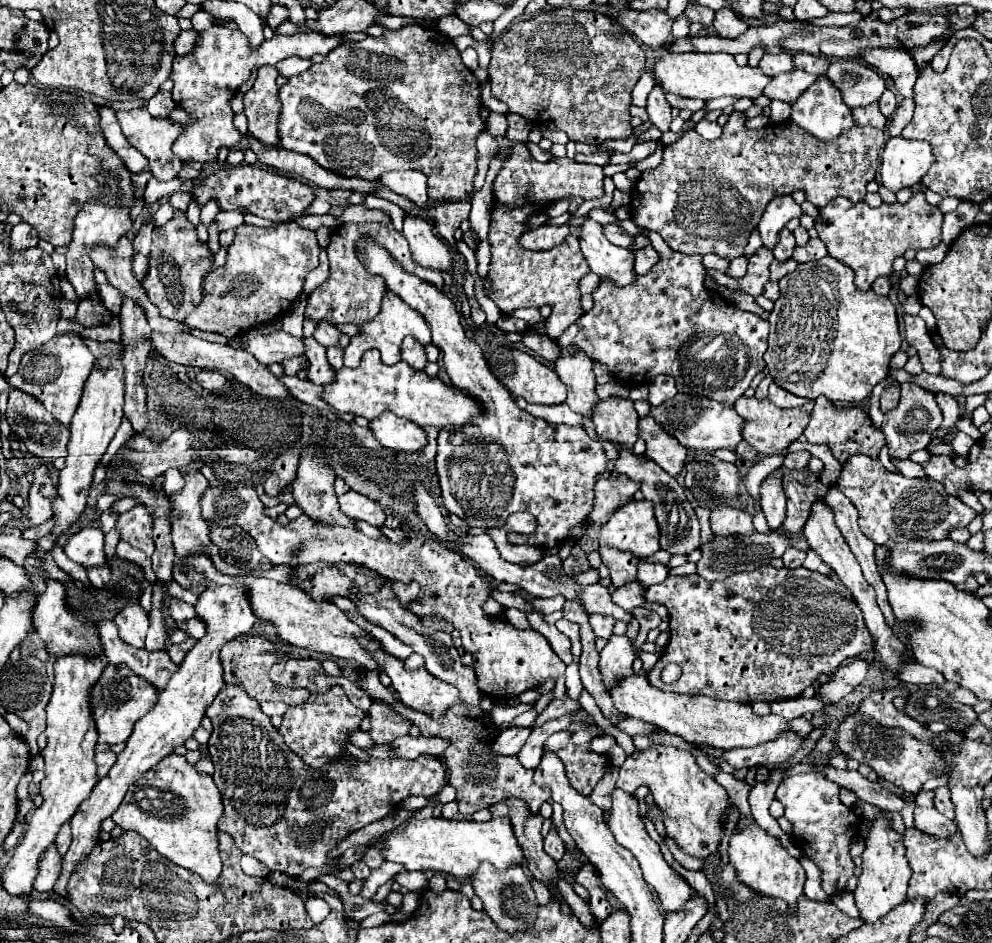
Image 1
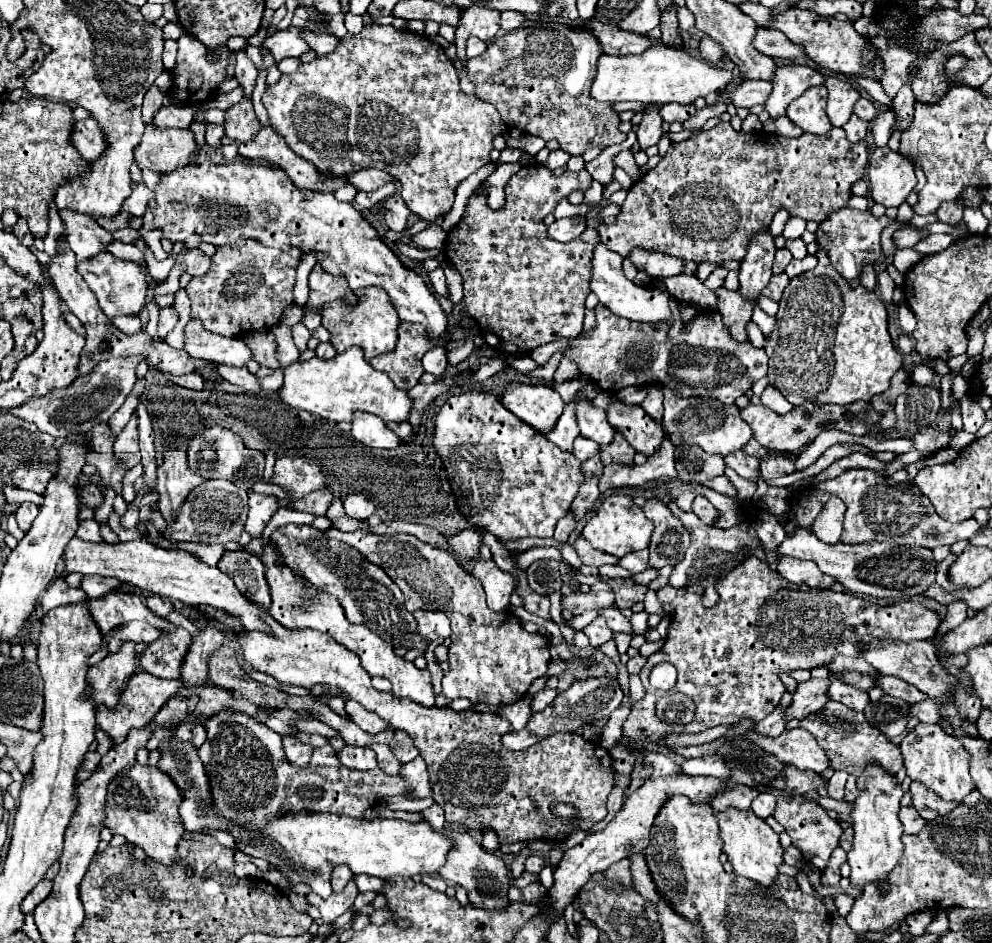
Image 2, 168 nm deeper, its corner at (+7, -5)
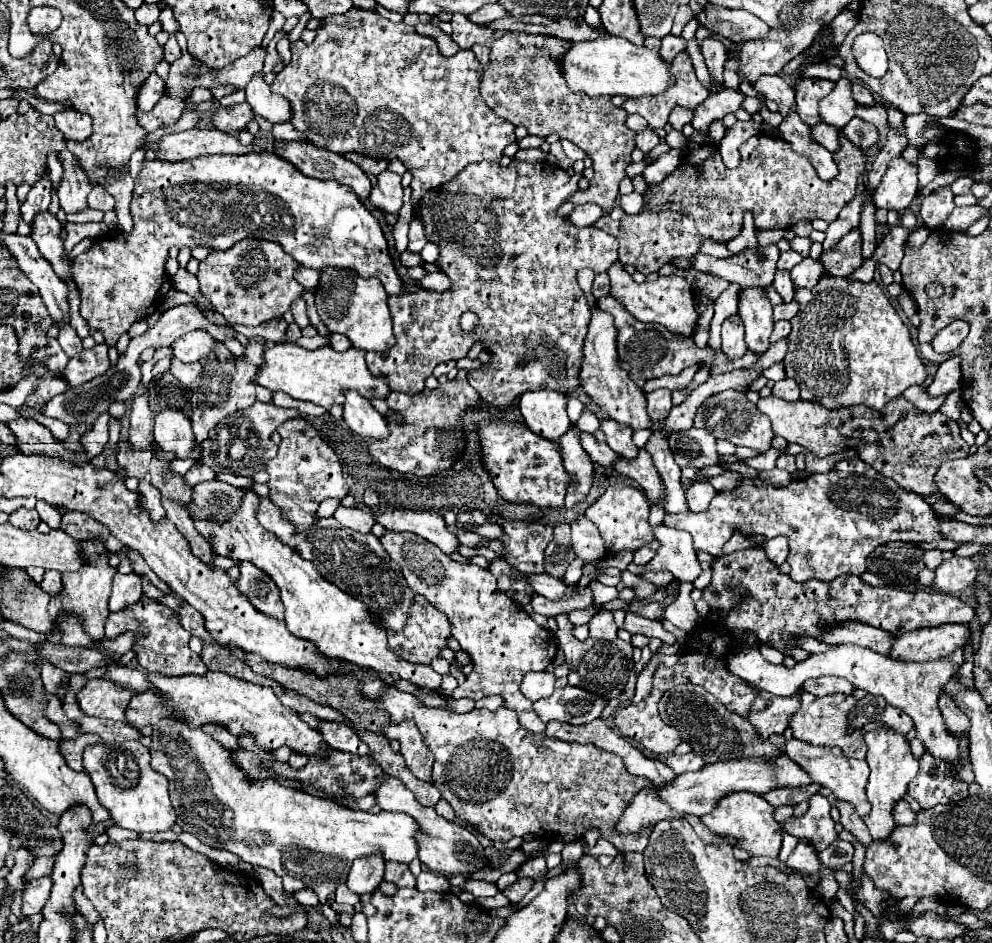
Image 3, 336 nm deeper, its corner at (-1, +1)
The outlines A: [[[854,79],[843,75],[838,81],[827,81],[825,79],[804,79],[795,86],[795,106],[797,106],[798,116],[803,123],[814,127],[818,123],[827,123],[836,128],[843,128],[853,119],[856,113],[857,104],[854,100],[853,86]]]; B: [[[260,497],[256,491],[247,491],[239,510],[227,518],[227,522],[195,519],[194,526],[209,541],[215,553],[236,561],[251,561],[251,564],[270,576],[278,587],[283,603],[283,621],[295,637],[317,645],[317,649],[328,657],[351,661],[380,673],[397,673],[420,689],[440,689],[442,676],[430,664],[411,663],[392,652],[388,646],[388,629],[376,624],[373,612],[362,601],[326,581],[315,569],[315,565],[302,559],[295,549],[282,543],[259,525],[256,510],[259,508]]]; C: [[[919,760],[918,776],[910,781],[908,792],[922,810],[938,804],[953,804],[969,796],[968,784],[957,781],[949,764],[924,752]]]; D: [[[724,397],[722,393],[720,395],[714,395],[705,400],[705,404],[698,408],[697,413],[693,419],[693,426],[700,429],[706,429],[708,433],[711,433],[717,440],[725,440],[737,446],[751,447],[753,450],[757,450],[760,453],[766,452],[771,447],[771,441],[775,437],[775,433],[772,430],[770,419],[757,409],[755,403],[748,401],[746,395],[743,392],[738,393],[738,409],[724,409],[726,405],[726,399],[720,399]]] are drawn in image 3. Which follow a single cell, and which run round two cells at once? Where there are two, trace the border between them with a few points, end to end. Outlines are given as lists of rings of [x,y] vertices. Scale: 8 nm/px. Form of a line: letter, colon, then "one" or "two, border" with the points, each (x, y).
A: two, border (835, 82), (833, 88), (818, 105), (818, 114), (823, 121)
B: one
C: one
D: one

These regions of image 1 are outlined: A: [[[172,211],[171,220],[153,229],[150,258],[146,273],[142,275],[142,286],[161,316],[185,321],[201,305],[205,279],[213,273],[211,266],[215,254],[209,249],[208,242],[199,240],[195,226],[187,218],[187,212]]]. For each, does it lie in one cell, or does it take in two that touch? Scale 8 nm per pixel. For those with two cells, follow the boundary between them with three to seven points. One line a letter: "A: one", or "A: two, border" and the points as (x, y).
A: one

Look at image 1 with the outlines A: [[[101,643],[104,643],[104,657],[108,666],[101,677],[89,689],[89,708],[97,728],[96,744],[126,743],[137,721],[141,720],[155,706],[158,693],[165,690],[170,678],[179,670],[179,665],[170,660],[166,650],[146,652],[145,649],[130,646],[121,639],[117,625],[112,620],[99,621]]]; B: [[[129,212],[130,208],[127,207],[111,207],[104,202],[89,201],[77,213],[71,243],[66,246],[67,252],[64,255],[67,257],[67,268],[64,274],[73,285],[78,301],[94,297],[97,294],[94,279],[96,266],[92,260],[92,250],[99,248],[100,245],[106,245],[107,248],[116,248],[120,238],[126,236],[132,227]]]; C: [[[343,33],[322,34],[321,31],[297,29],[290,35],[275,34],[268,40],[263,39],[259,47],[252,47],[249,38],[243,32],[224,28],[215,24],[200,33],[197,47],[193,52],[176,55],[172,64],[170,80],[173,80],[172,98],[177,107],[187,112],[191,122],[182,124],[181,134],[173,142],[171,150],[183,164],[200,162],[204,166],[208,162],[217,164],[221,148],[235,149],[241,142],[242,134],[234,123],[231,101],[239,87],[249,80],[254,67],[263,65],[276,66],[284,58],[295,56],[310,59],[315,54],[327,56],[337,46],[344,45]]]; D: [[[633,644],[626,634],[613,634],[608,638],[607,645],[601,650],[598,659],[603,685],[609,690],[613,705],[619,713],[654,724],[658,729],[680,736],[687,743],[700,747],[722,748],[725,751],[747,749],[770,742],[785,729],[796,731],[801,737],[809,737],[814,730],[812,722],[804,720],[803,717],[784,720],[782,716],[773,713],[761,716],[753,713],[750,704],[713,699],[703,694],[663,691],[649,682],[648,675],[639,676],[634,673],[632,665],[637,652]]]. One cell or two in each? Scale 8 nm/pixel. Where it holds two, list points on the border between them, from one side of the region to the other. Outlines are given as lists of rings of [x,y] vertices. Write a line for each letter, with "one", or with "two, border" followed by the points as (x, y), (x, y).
A: two, border (108, 665), (110, 663), (125, 664), (147, 680), (157, 693)
B: one
C: one
D: two, border (634, 673), (627, 674), (623, 678), (617, 678), (609, 686), (609, 689)

